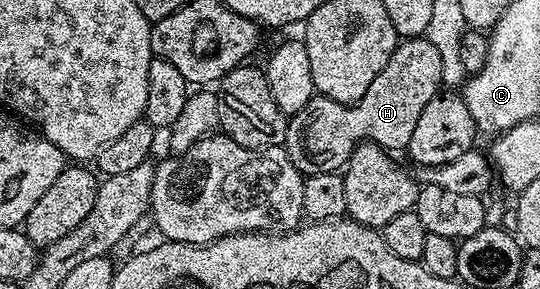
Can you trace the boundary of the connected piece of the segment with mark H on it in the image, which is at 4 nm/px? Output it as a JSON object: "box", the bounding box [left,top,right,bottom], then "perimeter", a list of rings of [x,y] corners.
{"box":[282,36,443,177],"perimeter":[[[427,36],[401,40],[394,55],[390,55],[390,63],[378,71],[378,79],[370,83],[366,95],[362,95],[356,104],[343,105],[317,95],[306,103],[306,107],[302,107],[302,111],[289,116],[282,148],[290,155],[290,163],[294,163],[300,173],[309,177],[329,172],[328,141],[333,151],[341,153],[344,159],[355,151],[361,141],[373,141],[389,151],[407,150],[410,135],[414,135],[414,127],[422,110],[436,93],[441,92],[443,85],[442,55],[438,55],[438,47],[434,47]]]}

